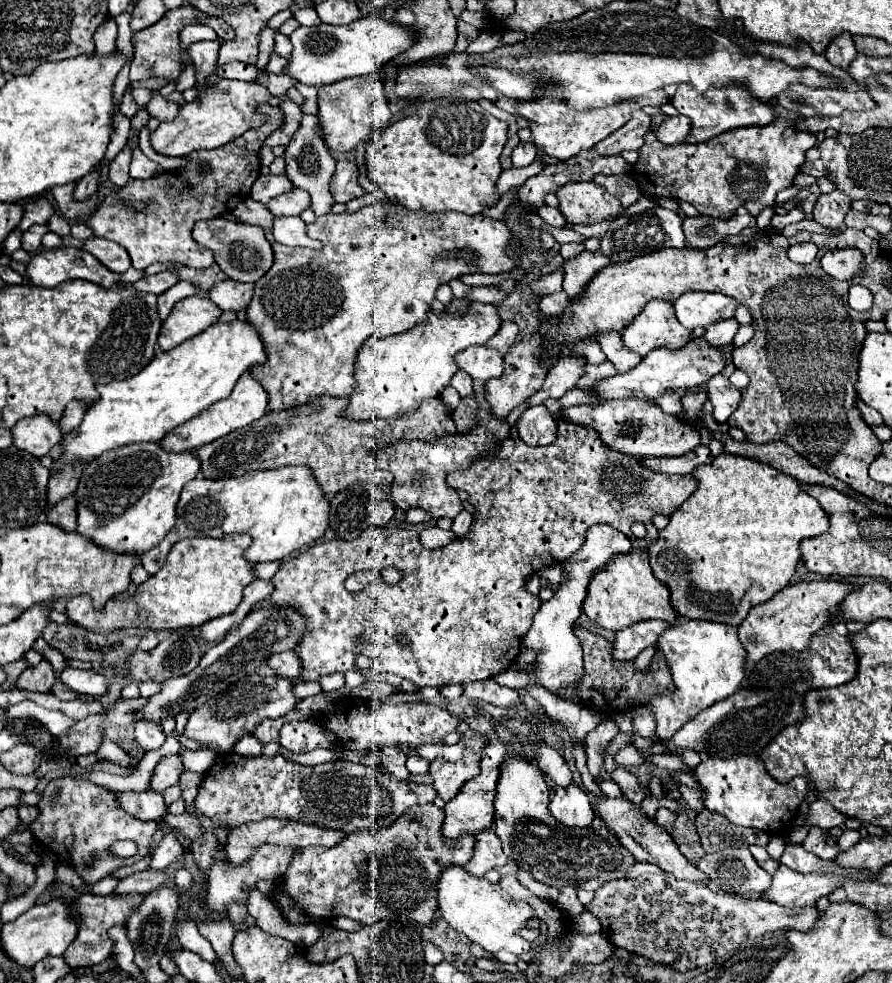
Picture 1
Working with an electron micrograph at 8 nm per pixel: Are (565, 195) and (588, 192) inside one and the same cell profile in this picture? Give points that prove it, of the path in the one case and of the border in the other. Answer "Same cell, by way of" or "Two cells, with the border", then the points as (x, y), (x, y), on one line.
Same cell, by way of (576, 189)

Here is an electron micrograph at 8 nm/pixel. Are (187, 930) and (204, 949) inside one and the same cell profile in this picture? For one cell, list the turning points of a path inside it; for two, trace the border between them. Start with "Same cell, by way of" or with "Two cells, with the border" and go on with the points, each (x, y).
Same cell, by way of (196, 941)

